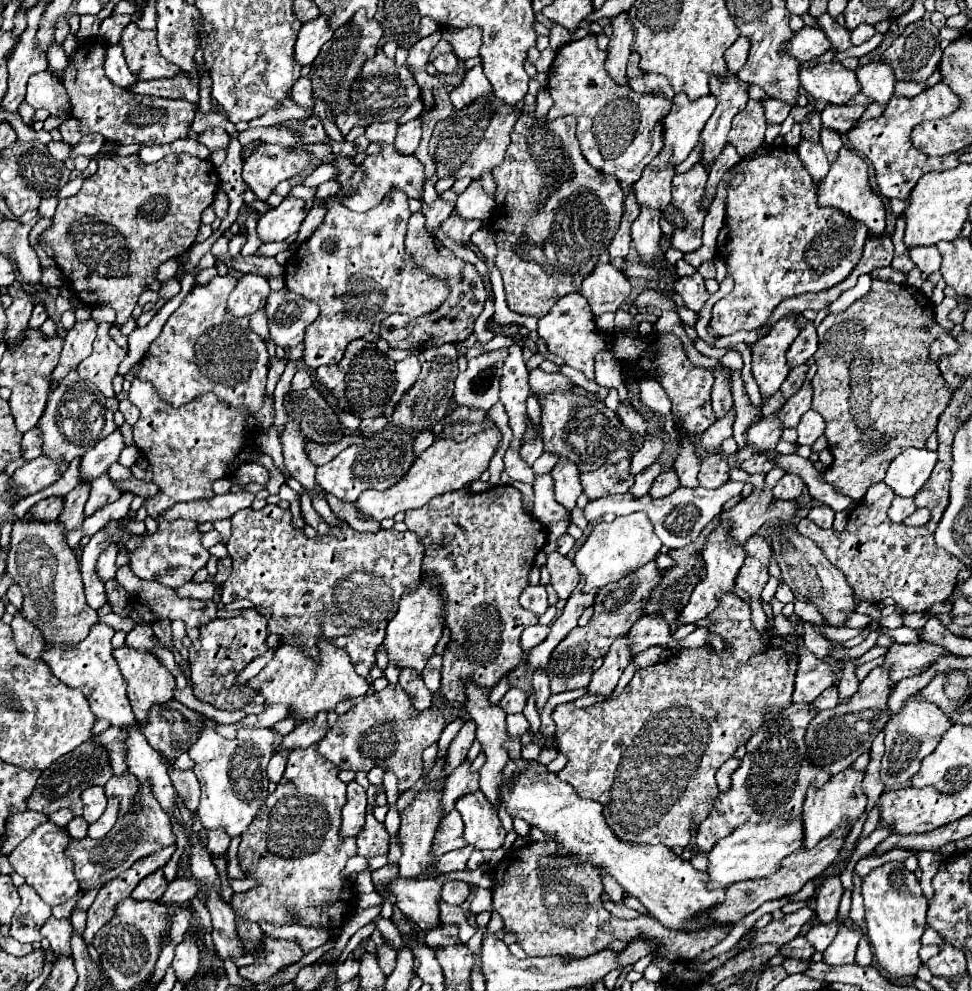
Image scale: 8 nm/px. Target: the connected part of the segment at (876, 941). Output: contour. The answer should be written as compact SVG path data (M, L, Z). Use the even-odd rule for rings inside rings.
M900 861L884 863L872 869L862 879L862 897L866 909L866 923L868 923L868 939L874 947L874 955L880 967L886 973L898 975L914 975L922 961L918 957L918 949L922 947L920 937L926 925L926 911L928 903L922 895L920 883L912 871L904 867Z

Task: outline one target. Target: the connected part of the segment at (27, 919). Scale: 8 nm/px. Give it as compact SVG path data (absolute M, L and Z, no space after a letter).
M22 885L18 893L22 901L20 901L20 907L14 911L10 937L14 937L20 943L32 945L42 939L40 927L50 917L50 905L46 905L30 885Z

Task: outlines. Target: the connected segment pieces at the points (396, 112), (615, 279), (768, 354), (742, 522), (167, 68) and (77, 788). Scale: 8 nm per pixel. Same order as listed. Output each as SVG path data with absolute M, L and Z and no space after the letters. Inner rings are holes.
M376 51L376 55L372 59L368 59L360 71L360 75L356 77L356 81L352 83L350 89L350 105L336 117L336 125L342 131L342 135L346 135L352 127L360 125L360 127L368 127L374 121L392 121L392 119L400 119L402 113L420 97L420 87L414 79L414 75L404 69L398 67L394 63L394 59L388 59L384 55L384 51Z
M598 265L582 285L582 295L588 299L594 317L606 311L618 311L630 297L628 279L612 265Z
M788 313L766 337L752 345L752 375L764 399L774 395L788 377L790 365L786 363L786 351L802 331L796 317L798 313Z
M731 469L728 476L730 480L750 481L754 485L754 491L746 499L742 499L736 507L720 515L720 519L732 521L732 535L736 535L736 541L746 543L746 539L752 537L762 527L762 523L792 521L796 503L772 497L772 489L764 487L766 475L748 475L743 469Z
M130 23L120 41L124 49L124 59L136 79L162 79L174 77L180 69L168 63L156 45L156 31L144 31L136 23Z
M84 741L72 753L66 753L64 757L60 757L60 761L56 761L56 765L42 771L40 781L32 793L32 799L28 799L28 809L38 811L38 813L52 813L52 811L58 811L62 807L68 807L74 811L74 815L80 817L82 791L88 787L94 787L94 785L104 787L112 775L114 773L112 773L108 749L96 741Z

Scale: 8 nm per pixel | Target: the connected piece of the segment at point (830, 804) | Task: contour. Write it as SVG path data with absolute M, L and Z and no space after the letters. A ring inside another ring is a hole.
M848 767L836 775L830 777L828 783L824 783L820 789L810 787L806 793L806 801L804 801L804 811L802 811L802 819L804 819L804 833L806 833L806 841L804 847L812 847L818 841L822 841L828 833L832 833L832 829L836 829L836 825L848 817L850 825L856 823L856 819L864 813L866 809L866 793L862 791L862 779L864 779L866 771L856 771L854 767Z

